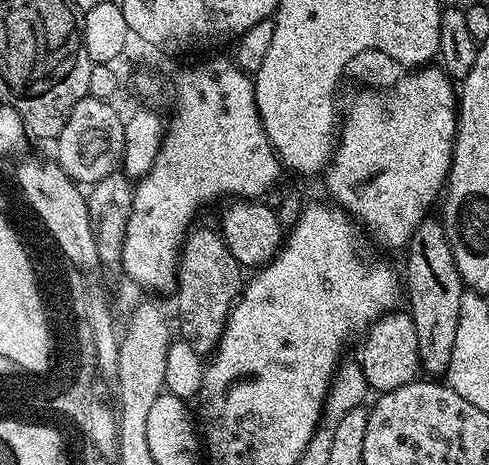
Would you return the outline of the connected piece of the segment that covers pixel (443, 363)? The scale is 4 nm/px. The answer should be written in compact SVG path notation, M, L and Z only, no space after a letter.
M427 215L410 236L408 246L410 254L406 257L406 273L404 269L404 293L410 296L408 312L416 323L416 343L418 344L418 359L427 374L438 375L446 370L452 359L452 347L456 344L456 323L460 323L460 299L464 292L462 276L458 273L456 259L452 255L452 246L448 243L446 232L437 216Z

